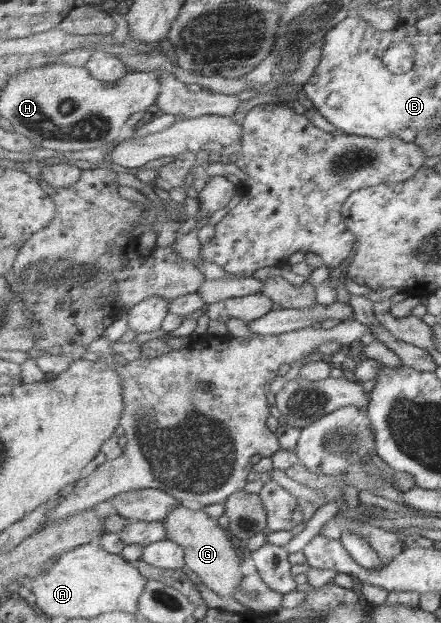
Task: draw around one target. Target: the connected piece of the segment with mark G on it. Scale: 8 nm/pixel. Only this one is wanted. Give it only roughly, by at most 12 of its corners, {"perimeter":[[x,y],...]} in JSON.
{"perimeter":[[174,507],[165,538],[221,597],[243,578],[240,553],[204,510]]}

